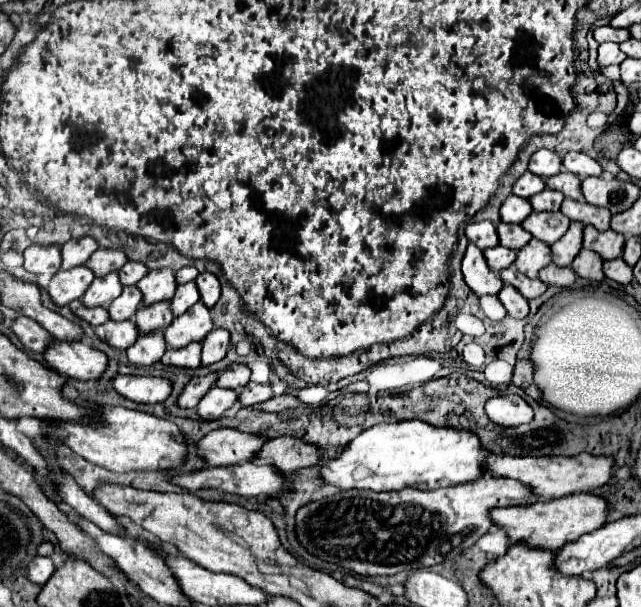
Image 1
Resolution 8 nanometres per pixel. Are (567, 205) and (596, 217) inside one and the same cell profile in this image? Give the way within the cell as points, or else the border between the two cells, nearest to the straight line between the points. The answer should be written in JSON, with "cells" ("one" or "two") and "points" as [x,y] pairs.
{"cells":"one","points":[[581,216]]}

